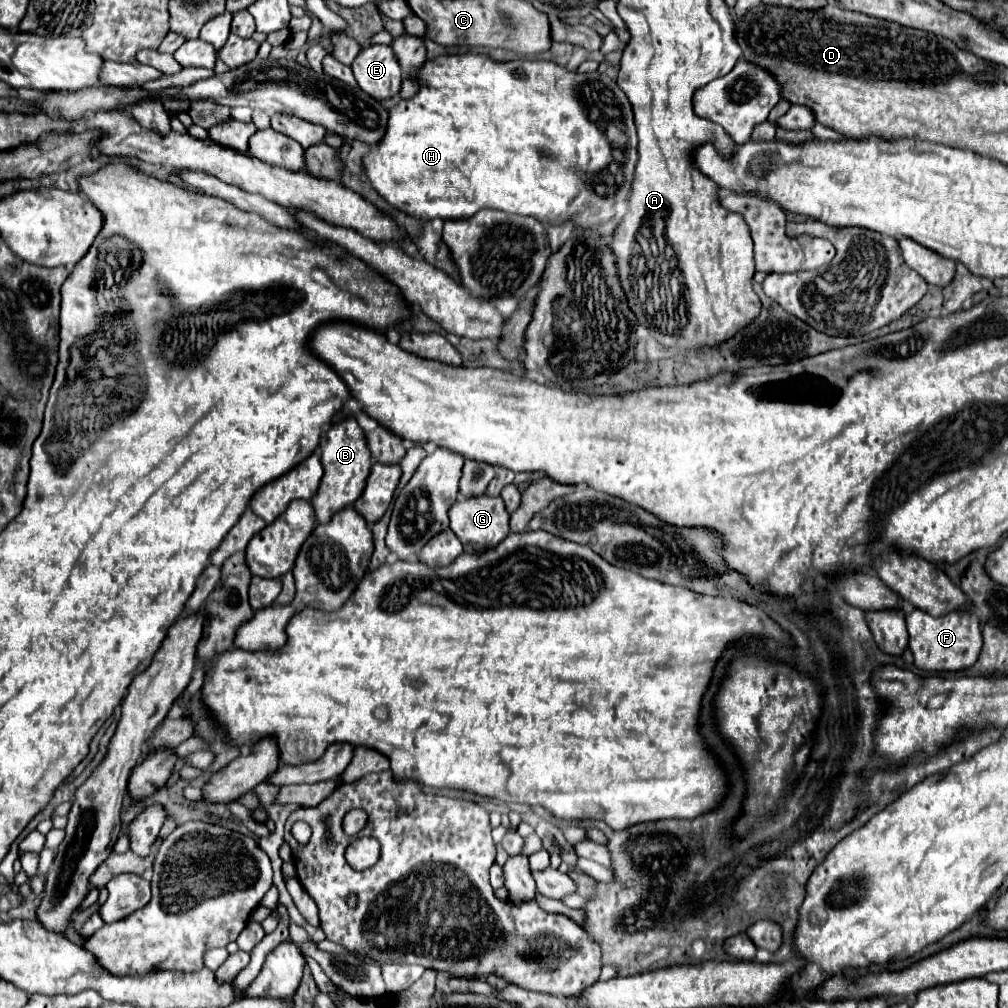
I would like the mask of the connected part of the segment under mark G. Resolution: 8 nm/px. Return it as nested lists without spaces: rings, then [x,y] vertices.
[[[476,496],[460,498],[448,510],[450,530],[460,538],[464,546],[494,548],[510,534],[508,512],[500,498]]]

